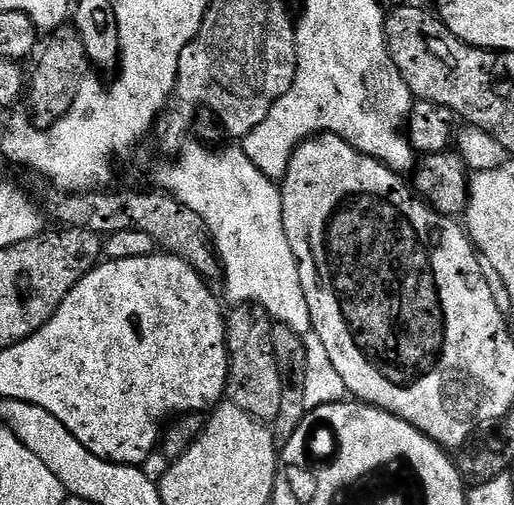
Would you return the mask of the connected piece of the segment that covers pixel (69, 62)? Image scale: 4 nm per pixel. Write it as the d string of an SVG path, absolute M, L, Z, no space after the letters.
M73 24L57 26L49 31L50 38L41 47L37 55L38 63L34 66L34 71L28 74L28 94L30 90L30 110L33 121L39 127L49 128L56 120L60 120L72 108L72 100L76 100L76 92L80 92L80 84L87 78L88 59L84 44L78 35L77 28Z

